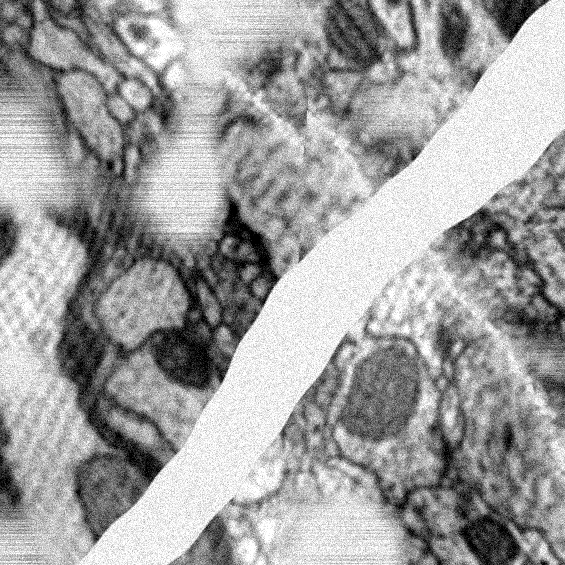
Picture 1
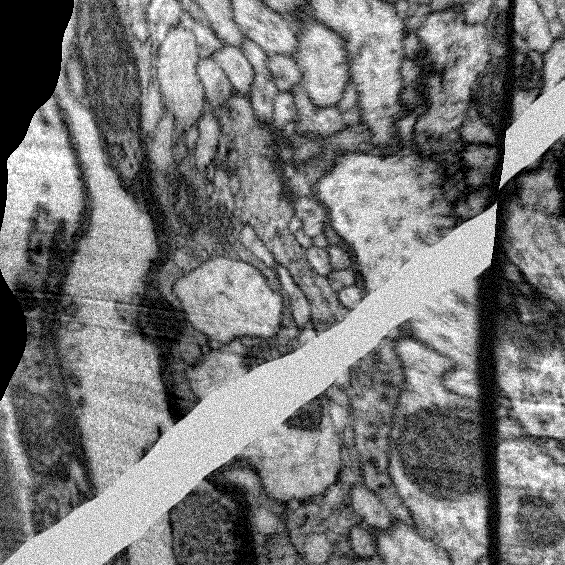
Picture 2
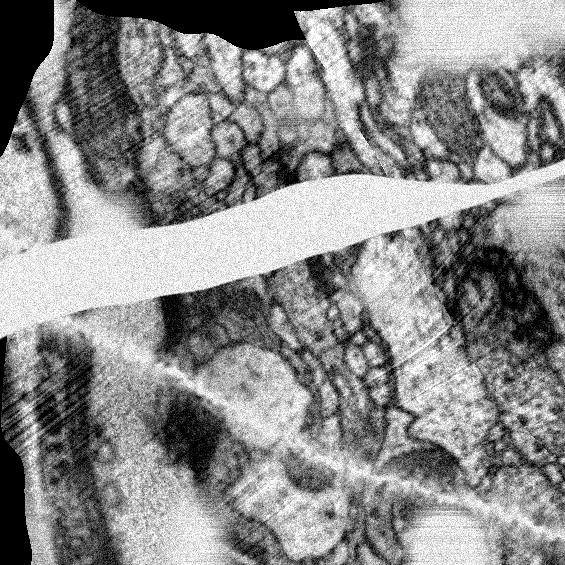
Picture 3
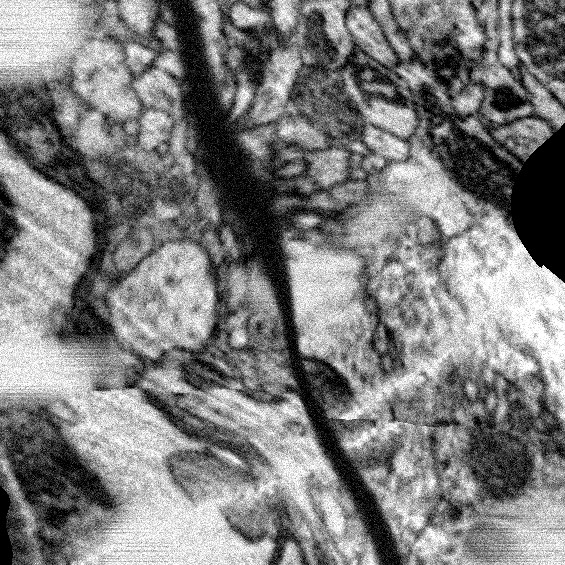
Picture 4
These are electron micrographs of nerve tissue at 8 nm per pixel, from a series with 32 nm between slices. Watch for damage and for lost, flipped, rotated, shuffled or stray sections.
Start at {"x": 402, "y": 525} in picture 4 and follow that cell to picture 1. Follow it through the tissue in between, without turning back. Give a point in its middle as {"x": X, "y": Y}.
{"x": 384, "y": 416}

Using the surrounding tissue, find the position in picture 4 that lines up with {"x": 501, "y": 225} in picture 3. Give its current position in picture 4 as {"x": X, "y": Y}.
{"x": 392, "y": 176}

